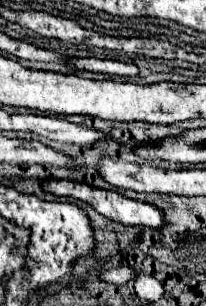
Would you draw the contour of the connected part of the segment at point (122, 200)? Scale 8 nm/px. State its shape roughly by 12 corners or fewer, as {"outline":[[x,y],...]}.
{"outline":[[73,180],[43,182],[45,192],[87,202],[125,226],[165,226],[165,212]]}

